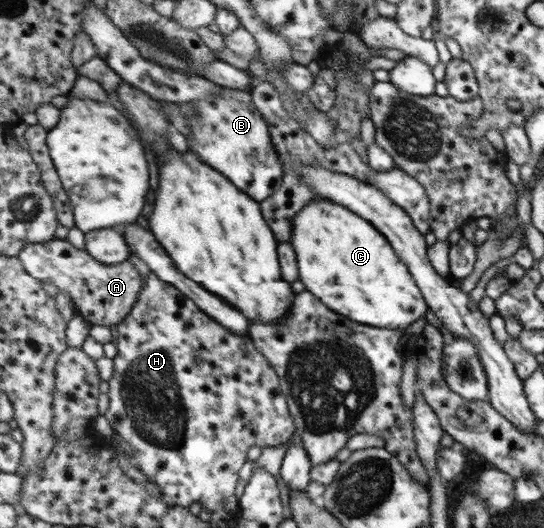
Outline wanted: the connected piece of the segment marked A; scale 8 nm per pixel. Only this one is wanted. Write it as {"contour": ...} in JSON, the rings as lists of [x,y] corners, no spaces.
{"contour":[[[54,239],[28,245],[19,257],[33,277],[42,282],[51,282],[60,291],[69,294],[75,304],[75,311],[84,315],[93,325],[119,327],[131,316],[139,304],[140,293],[144,292],[147,285],[147,279],[132,259],[124,264],[105,265],[86,249],[82,251],[67,240]]]}

